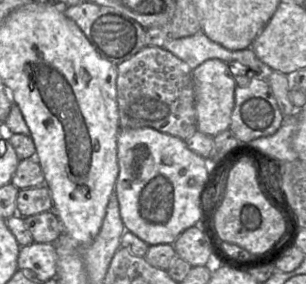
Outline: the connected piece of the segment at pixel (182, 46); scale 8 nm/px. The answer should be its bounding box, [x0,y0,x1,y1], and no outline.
[163,30,273,79]

